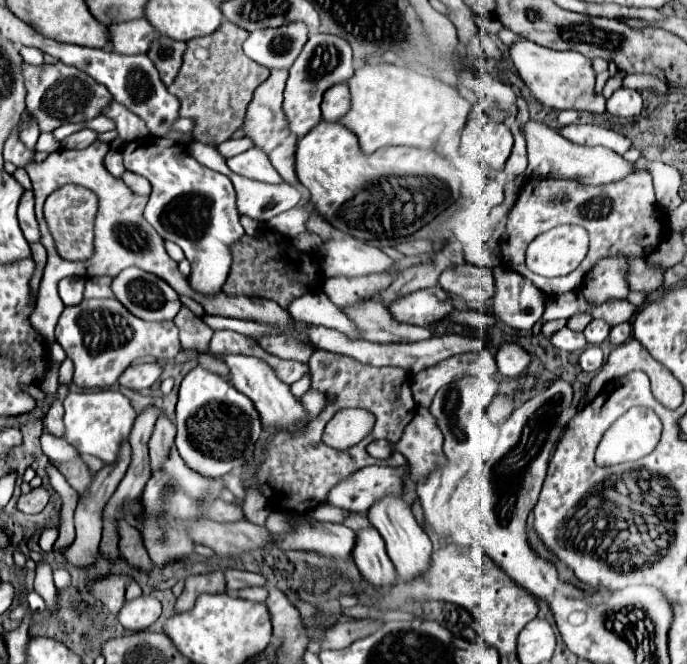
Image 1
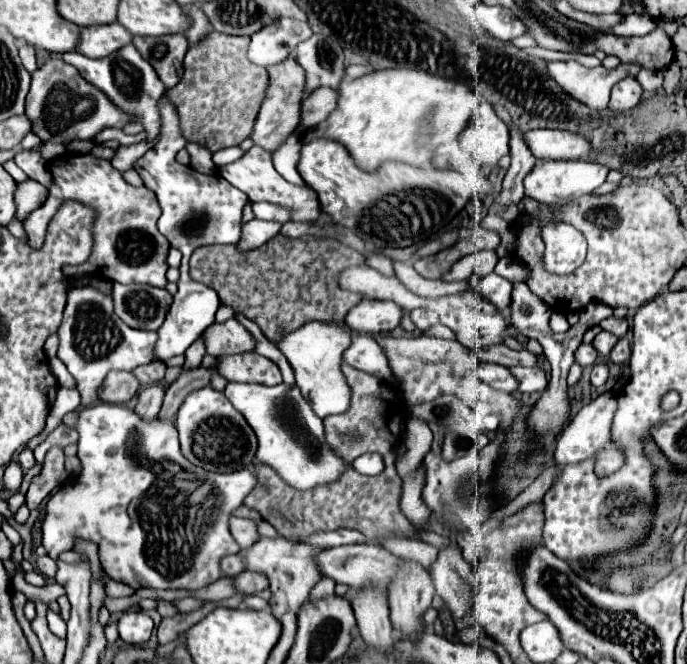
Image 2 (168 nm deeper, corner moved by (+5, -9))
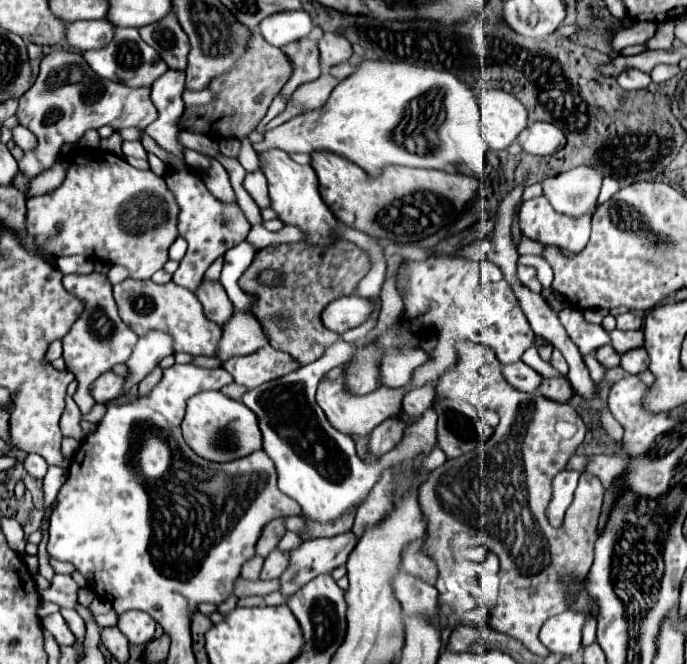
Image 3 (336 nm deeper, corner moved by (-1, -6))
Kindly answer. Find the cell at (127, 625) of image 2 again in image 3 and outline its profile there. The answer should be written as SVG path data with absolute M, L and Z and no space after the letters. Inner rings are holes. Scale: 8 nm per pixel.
M126 611L118 617L118 629L134 645L142 645L154 639L156 621L144 611Z

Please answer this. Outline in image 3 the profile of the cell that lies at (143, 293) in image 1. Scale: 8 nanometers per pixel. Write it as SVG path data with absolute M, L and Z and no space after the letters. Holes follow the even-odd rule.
M124 279L122 283L114 285L114 299L118 303L122 321L128 327L132 327L132 331L136 331L140 337L144 337L152 329L160 329L168 331L176 339L176 353L184 351L190 355L208 355L208 357L216 353L222 331L214 323L208 323L200 307L200 301L190 291L184 291L184 287L176 283L156 285L154 281Z

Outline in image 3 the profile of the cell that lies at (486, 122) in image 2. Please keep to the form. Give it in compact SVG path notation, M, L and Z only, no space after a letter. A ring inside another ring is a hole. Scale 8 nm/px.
M486 89L478 95L480 135L492 151L508 149L528 125L524 105L506 91Z

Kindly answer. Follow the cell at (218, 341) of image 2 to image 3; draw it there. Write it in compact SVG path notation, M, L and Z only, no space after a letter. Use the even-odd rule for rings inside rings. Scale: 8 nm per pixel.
M204 279L204 291L200 291L198 299L204 305L204 315L210 321L214 321L220 327L224 327L230 321L234 307L232 307L232 301L228 299L228 295L220 283L208 283Z

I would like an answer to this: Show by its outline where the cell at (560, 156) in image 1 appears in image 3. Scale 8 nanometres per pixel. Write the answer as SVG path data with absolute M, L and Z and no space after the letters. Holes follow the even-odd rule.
M580 165L568 169L556 177L546 177L542 181L544 197L550 205L564 215L584 215L592 213L602 185L602 173L594 167Z

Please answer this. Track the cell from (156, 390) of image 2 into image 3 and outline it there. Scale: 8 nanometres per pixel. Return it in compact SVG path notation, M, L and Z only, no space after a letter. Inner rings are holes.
M156 367L152 373L148 373L148 375L140 381L140 385L138 385L138 387L140 387L140 395L146 397L146 395L148 395L156 385L158 385L160 379L162 379L162 369Z

